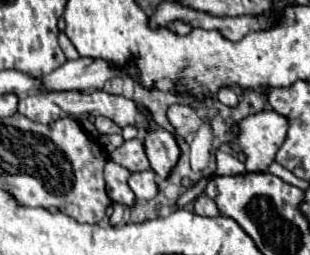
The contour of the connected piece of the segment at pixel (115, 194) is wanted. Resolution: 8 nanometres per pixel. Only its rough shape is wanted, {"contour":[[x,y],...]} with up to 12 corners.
{"contour":[[115,162],[105,164],[107,194],[113,202],[135,204],[127,186],[131,172]]}

